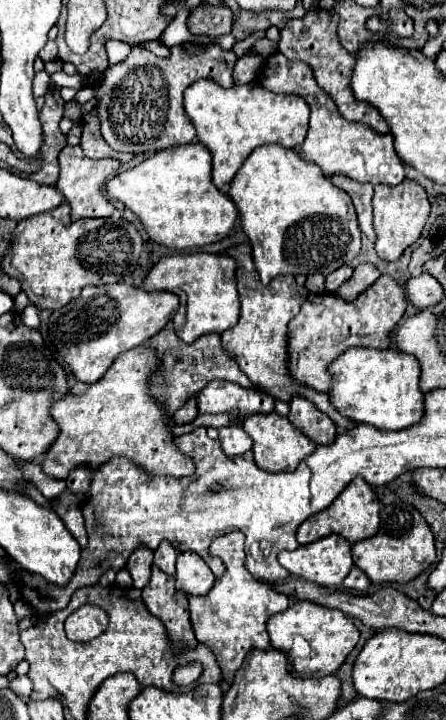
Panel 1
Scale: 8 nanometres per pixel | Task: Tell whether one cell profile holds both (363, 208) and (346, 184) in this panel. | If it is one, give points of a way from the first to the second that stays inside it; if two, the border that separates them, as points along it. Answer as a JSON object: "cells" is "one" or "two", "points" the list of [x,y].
{"cells":"one","points":[[362,208]]}

